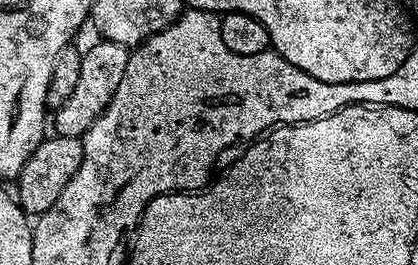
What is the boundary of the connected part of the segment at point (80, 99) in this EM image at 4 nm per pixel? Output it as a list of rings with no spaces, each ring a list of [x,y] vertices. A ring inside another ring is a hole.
[[[97,40],[97,43],[88,51],[82,53],[79,64],[79,80],[75,83],[75,89],[71,92],[67,104],[63,104],[56,110],[51,118],[51,126],[55,129],[56,137],[71,136],[82,139],[85,133],[99,120],[99,116],[111,104],[111,96],[115,96],[115,88],[119,88],[119,80],[123,80],[123,72],[127,72],[127,60],[130,47],[114,42]]]

